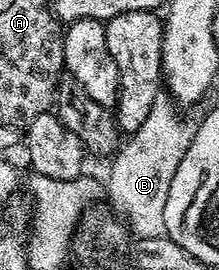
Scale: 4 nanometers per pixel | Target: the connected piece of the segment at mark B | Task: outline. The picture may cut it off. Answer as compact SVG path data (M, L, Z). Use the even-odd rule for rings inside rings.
M160 97L152 105L148 121L119 146L112 159L110 199L134 222L134 231L138 235L166 235L164 207L168 205L168 189L172 189L172 177L176 177L176 169L180 169L180 161L194 140L195 128L182 123L174 110L173 99Z

